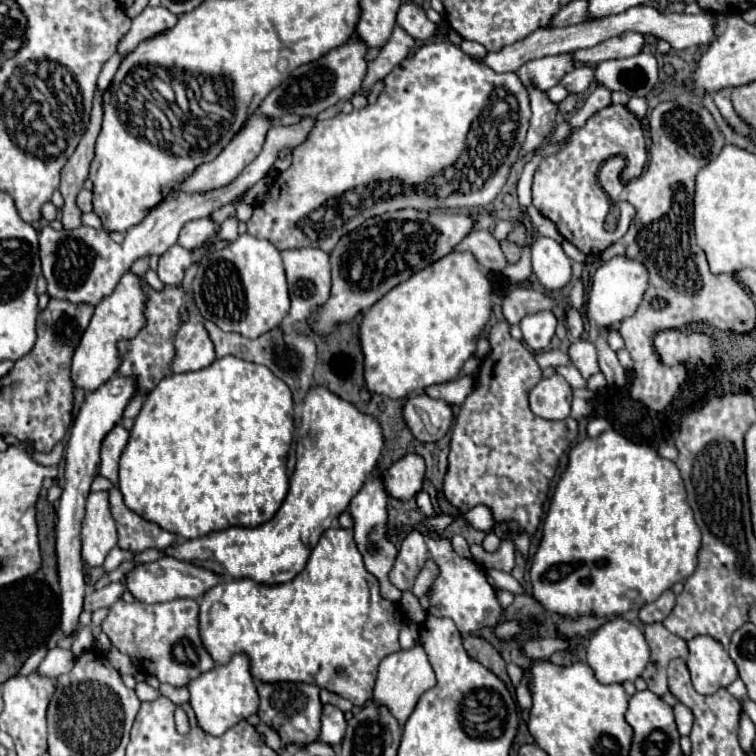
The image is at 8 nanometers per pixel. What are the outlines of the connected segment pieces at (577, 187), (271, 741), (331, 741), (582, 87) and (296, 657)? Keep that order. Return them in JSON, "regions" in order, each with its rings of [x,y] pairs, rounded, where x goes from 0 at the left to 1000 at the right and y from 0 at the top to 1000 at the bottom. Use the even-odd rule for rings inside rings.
{"regions":[[[[808,138],[792,146],[776,164],[753,180],[745,198],[716,212],[705,233],[705,272],[734,294],[747,317],[761,323],[771,336],[795,336],[813,320],[813,310],[806,310],[798,296],[808,275],[803,254],[792,243],[792,222],[808,206],[824,206],[829,212],[821,238],[837,238],[848,233],[856,214],[856,196],[848,161],[821,138]]],[[[344,955],[341,959],[337,960],[339,967],[345,967],[347,971],[351,972],[352,984],[358,988],[361,992],[366,993],[376,983],[372,980],[370,974],[362,966],[358,966],[353,959]]],[[[430,931],[427,934],[427,947],[425,947],[422,979],[435,984],[435,987],[451,984],[451,979],[456,974],[456,963],[459,963],[459,952],[456,952],[454,942],[446,934]]],[[[761,90],[753,98],[747,98],[747,103],[742,106],[742,111],[761,124],[774,122],[782,111],[787,108],[787,93],[784,90]]],[[[435,698],[425,706],[419,722],[398,759],[385,770],[366,775],[321,767],[295,767],[274,780],[263,794],[263,839],[271,860],[284,878],[300,878],[308,865],[327,865],[335,897],[345,902],[403,902],[443,915],[470,934],[493,923],[499,881],[507,868],[528,862],[530,804],[501,788],[501,772],[480,749],[480,738],[467,717],[467,704]]]]}

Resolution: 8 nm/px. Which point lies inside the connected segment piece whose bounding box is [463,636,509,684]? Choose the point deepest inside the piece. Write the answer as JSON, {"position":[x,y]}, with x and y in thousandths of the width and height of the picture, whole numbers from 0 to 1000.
{"position":[631,857]}

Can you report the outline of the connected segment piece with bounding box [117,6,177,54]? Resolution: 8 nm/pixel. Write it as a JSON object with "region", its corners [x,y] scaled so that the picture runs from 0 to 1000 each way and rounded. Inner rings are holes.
{"region":[[[192,8],[192,13],[176,24],[176,32],[173,32],[173,40],[165,45],[165,50],[157,56],[155,66],[163,69],[163,71],[171,71],[173,66],[181,63],[184,56],[205,48],[205,45],[213,45],[224,37],[229,37],[234,32],[234,21],[216,11],[216,8]]]}

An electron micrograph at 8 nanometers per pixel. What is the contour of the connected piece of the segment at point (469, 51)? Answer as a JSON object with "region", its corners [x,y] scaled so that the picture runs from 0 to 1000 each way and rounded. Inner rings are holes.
{"region":[[[612,53],[607,63],[610,63],[610,66],[620,74],[620,77],[626,77],[626,79],[634,79],[634,74],[644,74],[642,61],[636,61],[634,56],[620,56],[620,53]]]}

